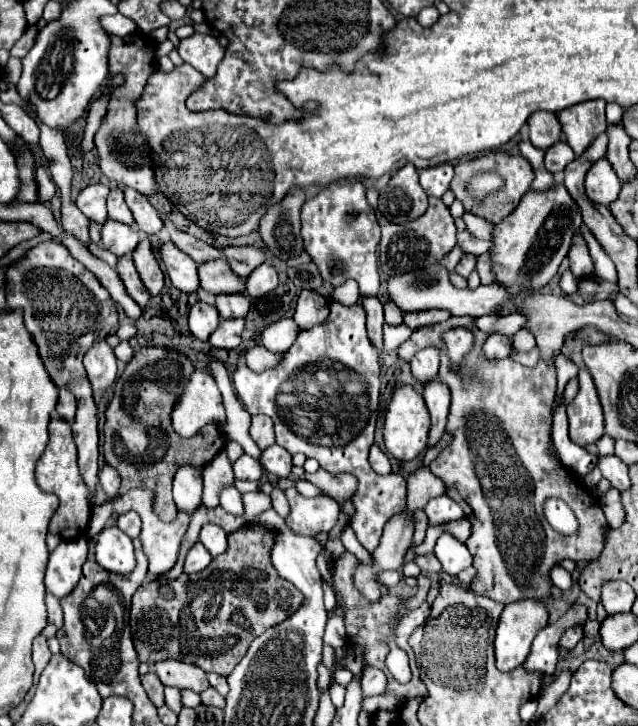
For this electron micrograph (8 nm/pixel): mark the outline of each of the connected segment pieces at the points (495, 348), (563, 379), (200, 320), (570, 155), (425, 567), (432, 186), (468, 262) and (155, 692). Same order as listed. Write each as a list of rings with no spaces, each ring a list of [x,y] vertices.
[[[498,334],[490,335],[483,345],[483,352],[490,361],[508,357],[512,352],[511,339]]]
[[[560,355],[556,359],[556,369],[558,369],[558,395],[560,391],[564,391],[566,383],[578,375],[578,365],[574,361],[570,361],[566,355]]]
[[[196,301],[190,309],[190,331],[200,339],[200,341],[208,341],[208,337],[214,333],[214,329],[218,327],[220,315],[216,313],[214,305]]]
[[[560,141],[560,143],[556,143],[556,145],[552,145],[548,151],[546,151],[546,169],[550,171],[550,173],[560,173],[570,161],[574,161],[574,151],[572,151],[572,147],[568,145],[568,143],[564,143],[564,141]]]
[[[418,555],[416,563],[424,573],[438,573],[442,569],[442,565],[438,563],[438,559],[434,555]]]
[[[444,163],[444,165],[422,169],[420,171],[420,185],[426,191],[426,195],[442,197],[450,187],[452,177],[454,177],[454,167],[450,163]]]
[[[466,253],[466,255],[460,259],[460,263],[456,265],[456,273],[462,275],[462,277],[468,277],[474,269],[476,269],[476,255],[470,255],[470,253]]]
[[[148,671],[146,675],[142,675],[142,685],[144,685],[146,693],[148,693],[148,699],[156,707],[162,707],[164,705],[164,685],[158,679],[158,675],[154,671]]]

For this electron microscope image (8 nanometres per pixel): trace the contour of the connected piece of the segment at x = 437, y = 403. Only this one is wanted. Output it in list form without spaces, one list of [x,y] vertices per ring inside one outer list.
[[[430,381],[424,387],[424,401],[426,401],[426,407],[432,417],[428,447],[436,447],[436,443],[440,441],[444,427],[446,427],[446,417],[448,417],[448,407],[450,407],[450,391],[444,383]]]

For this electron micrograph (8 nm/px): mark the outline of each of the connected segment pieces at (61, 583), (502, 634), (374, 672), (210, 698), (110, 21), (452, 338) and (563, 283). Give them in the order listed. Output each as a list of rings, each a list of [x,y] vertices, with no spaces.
[[[80,537],[76,541],[60,541],[60,545],[50,553],[50,561],[46,567],[44,585],[46,591],[56,595],[58,599],[66,597],[78,583],[82,575],[82,565],[88,555],[86,539]]]
[[[518,601],[518,603],[510,603],[502,609],[498,627],[496,627],[496,637],[494,637],[494,655],[496,655],[496,667],[500,671],[512,671],[516,667],[520,667],[528,653],[530,653],[530,645],[536,637],[536,633],[548,623],[548,609],[542,601]]]
[[[376,667],[364,669],[362,671],[362,691],[364,691],[364,695],[384,693],[386,691],[386,675]]]
[[[208,687],[202,695],[202,703],[206,703],[206,705],[216,705],[216,707],[224,707],[224,697],[214,689],[214,687]]]
[[[120,13],[116,15],[106,15],[104,21],[102,21],[102,27],[108,31],[108,33],[114,33],[114,35],[128,35],[128,33],[134,33],[136,31],[136,23]]]
[[[454,327],[446,333],[442,333],[442,341],[446,343],[448,357],[450,357],[450,363],[452,363],[452,371],[458,373],[464,357],[474,347],[474,335],[472,335],[472,331],[468,331],[464,327]]]
[[[569,269],[561,276],[559,286],[567,294],[572,294],[578,290],[577,280]]]

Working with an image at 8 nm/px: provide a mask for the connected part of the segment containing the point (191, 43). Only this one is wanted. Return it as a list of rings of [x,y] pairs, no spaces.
[[[194,33],[192,37],[182,39],[178,45],[178,53],[188,65],[200,71],[206,79],[216,75],[216,67],[224,57],[224,49],[220,47],[218,39],[206,33]]]

